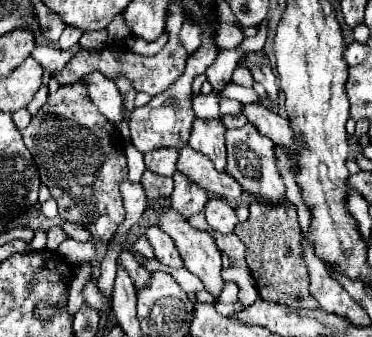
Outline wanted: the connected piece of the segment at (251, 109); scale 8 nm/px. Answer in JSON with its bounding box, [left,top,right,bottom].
[242,104,298,154]

